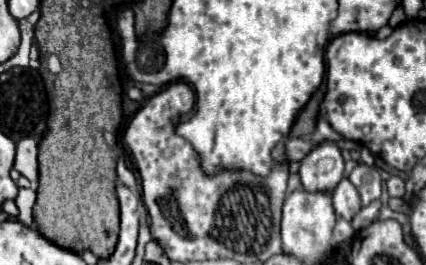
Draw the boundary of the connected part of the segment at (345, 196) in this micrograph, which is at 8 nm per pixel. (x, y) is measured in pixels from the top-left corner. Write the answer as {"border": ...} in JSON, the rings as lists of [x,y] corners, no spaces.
{"border":[[[342,179],[338,183],[338,187],[332,193],[332,205],[338,217],[352,221],[352,217],[362,209],[360,203],[360,193],[356,191],[356,187],[352,187],[352,183],[348,179]]]}

